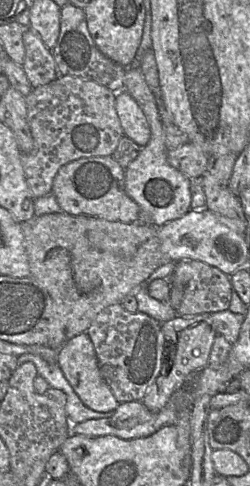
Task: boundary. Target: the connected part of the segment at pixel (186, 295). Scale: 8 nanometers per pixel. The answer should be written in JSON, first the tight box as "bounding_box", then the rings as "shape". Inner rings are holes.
{"bounding_box":[169,260,232,317],"shape":[[[182,260],[174,265],[169,282],[183,286],[183,298],[177,308],[177,314],[185,317],[198,314],[211,314],[228,310],[232,295],[230,277],[216,267],[198,260]]]}

